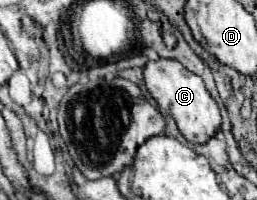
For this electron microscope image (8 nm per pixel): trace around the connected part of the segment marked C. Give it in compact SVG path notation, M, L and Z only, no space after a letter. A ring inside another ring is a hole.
M175 59L149 61L145 67L145 85L151 97L157 101L159 109L169 111L169 115L175 119L179 131L189 143L207 143L221 129L219 105L213 101L213 97L205 89L203 79L187 71L179 61Z

